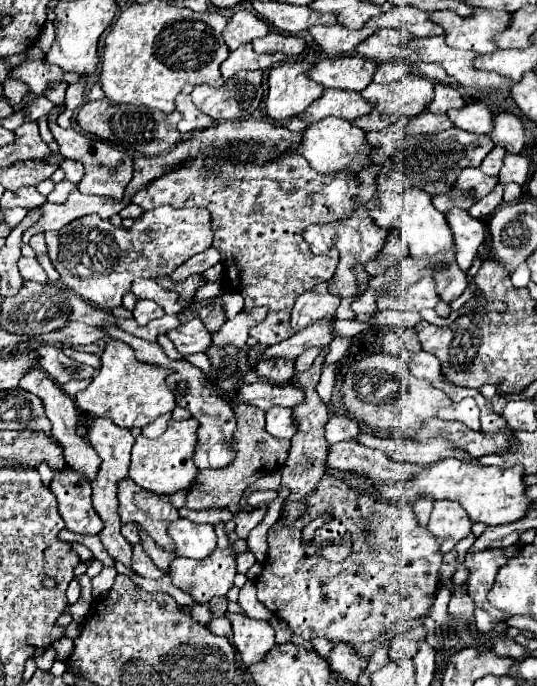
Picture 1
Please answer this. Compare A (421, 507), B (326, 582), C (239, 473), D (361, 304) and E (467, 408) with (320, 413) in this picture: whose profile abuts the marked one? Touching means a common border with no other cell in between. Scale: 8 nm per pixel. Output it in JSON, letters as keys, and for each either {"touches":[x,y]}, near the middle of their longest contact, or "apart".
{"A":"apart","B":{"touches":[294,520]},"C":{"touches":[288,453]},"D":"apart","E":"apart"}

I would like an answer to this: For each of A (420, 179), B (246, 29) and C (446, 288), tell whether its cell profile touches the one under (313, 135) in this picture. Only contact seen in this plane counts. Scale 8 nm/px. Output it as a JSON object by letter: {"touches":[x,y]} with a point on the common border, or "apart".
{"A":"apart","B":"apart","C":"apart"}

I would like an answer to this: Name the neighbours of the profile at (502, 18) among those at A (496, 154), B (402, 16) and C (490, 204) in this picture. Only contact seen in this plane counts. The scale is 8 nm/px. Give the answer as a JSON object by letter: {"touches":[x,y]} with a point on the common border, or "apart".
{"A":"apart","B":{"touches":[437,23]},"C":"apart"}

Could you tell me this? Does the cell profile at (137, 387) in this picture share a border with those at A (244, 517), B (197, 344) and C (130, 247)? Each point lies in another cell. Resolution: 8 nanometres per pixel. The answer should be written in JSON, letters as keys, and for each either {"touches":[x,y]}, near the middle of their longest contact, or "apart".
{"A":"apart","B":"apart","C":"apart"}

